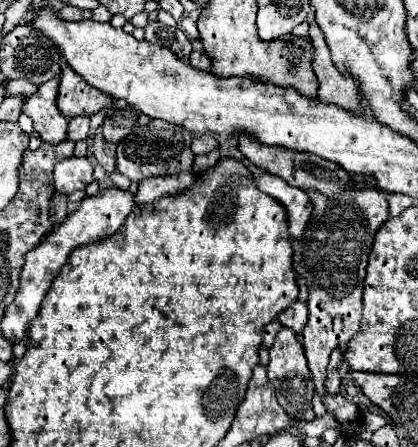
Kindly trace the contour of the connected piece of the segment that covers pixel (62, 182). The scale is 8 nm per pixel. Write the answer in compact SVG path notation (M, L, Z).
M70 157L56 165L54 169L54 187L58 193L70 195L72 191L84 189L94 181L92 163L86 157Z

